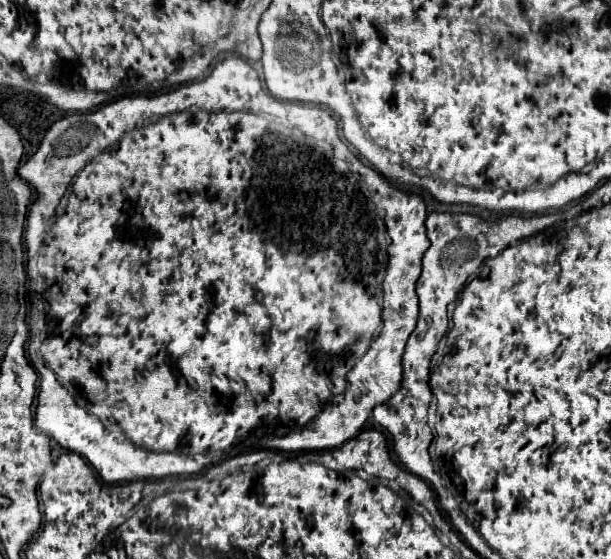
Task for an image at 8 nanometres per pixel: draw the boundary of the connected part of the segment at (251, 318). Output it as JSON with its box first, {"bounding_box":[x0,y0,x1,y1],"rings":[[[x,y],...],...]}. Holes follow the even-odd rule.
{"bounding_box":[19,54,429,484],"rings":[[[233,54],[221,60],[211,70],[211,74],[201,82],[181,84],[169,92],[155,96],[123,96],[95,112],[67,114],[47,130],[39,150],[19,168],[19,176],[25,182],[29,182],[37,192],[37,198],[29,208],[24,232],[27,251],[26,272],[29,281],[29,298],[31,298],[29,330],[35,332],[39,340],[43,340],[39,348],[41,354],[31,353],[29,343],[27,349],[31,364],[39,376],[35,426],[41,432],[49,434],[51,438],[55,438],[63,448],[85,456],[91,462],[91,466],[97,470],[101,480],[107,484],[123,482],[123,480],[159,480],[167,476],[201,474],[211,464],[211,456],[207,456],[207,452],[229,452],[235,446],[239,446],[237,450],[241,452],[241,444],[245,448],[243,454],[257,450],[273,450],[273,448],[285,452],[329,450],[341,446],[345,440],[351,440],[369,418],[373,406],[387,402],[401,386],[403,348],[417,324],[415,282],[421,274],[421,258],[429,248],[429,240],[425,236],[425,218],[427,218],[425,202],[417,194],[393,188],[393,184],[387,182],[383,175],[362,164],[339,138],[337,119],[330,110],[317,104],[275,100],[267,88],[265,72],[258,71],[253,70],[247,64],[247,60]],[[153,116],[157,118],[161,116],[161,120],[153,120],[153,124],[143,124],[147,118]],[[289,180],[291,182],[297,180],[299,186],[311,186],[311,194],[315,194],[315,206],[283,204],[281,200],[283,194],[293,194],[291,190],[299,190],[299,186],[293,188],[293,184],[287,184]],[[239,184],[245,190],[243,196],[249,198],[249,204],[239,204]],[[381,318],[383,318],[383,328],[375,338],[375,332],[381,326]],[[116,432],[123,432],[127,440],[123,436],[121,438],[116,436]],[[269,440],[275,440],[273,448]]]}

